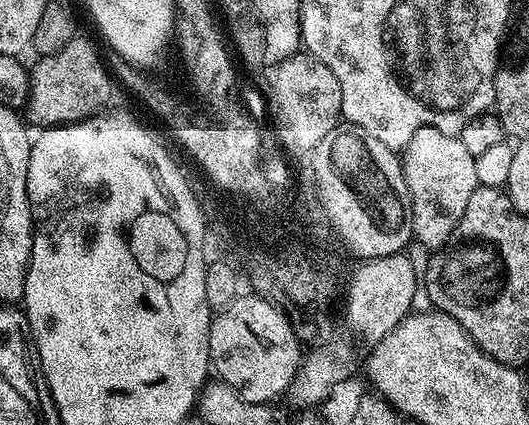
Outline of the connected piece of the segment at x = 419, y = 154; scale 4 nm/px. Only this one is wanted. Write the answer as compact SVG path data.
M423 128L403 151L405 179L413 205L413 236L430 252L440 251L449 245L457 225L467 212L467 200L477 190L475 158L463 148L456 134Z

